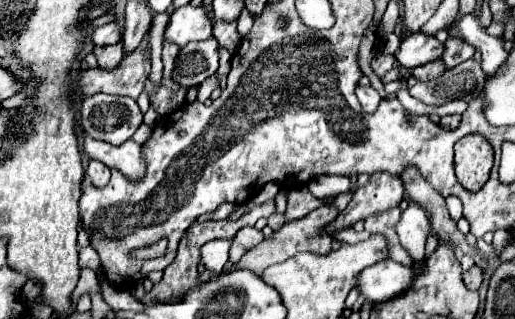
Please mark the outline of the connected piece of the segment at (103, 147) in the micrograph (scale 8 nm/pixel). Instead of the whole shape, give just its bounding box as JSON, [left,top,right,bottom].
[82,135,144,181]

